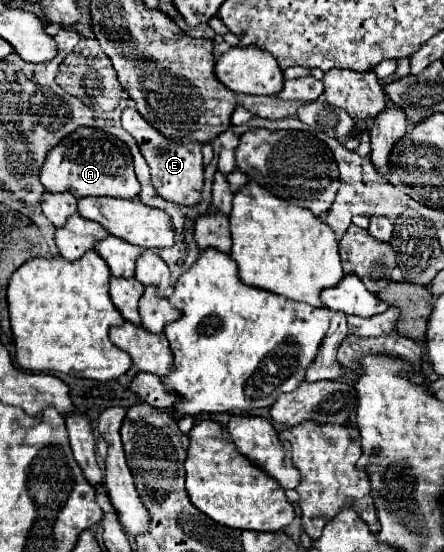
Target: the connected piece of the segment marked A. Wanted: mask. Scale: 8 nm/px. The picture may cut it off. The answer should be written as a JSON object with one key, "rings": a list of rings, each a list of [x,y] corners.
{"rings":[[[79,127],[73,135],[67,135],[47,155],[39,177],[47,191],[51,193],[69,191],[75,197],[107,195],[107,197],[135,199],[141,191],[141,185],[133,171],[133,157],[129,147],[121,139],[91,127]]]}

